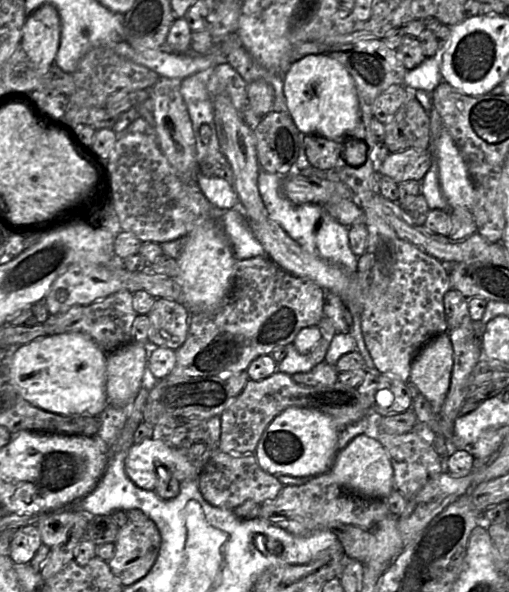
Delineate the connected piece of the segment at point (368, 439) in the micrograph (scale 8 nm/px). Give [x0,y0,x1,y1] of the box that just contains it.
[329,435,395,499]

